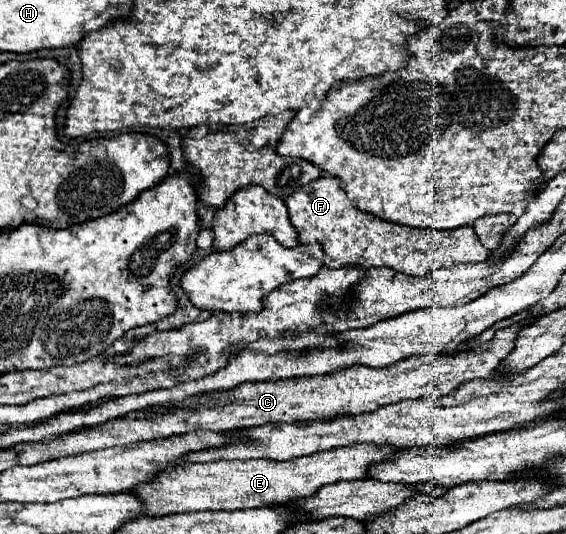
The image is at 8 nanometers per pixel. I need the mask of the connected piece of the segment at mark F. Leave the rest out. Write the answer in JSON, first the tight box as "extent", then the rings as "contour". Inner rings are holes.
{"extent":[286,176,490,276],"contour":[[[320,176],[286,200],[290,222],[296,228],[300,244],[318,242],[324,250],[324,266],[386,266],[402,274],[424,276],[428,270],[452,264],[484,262],[490,252],[480,244],[472,226],[460,226],[456,230],[432,230],[432,228],[410,228],[386,222],[372,214],[364,214],[354,208],[346,198],[344,186],[334,176]]]}

